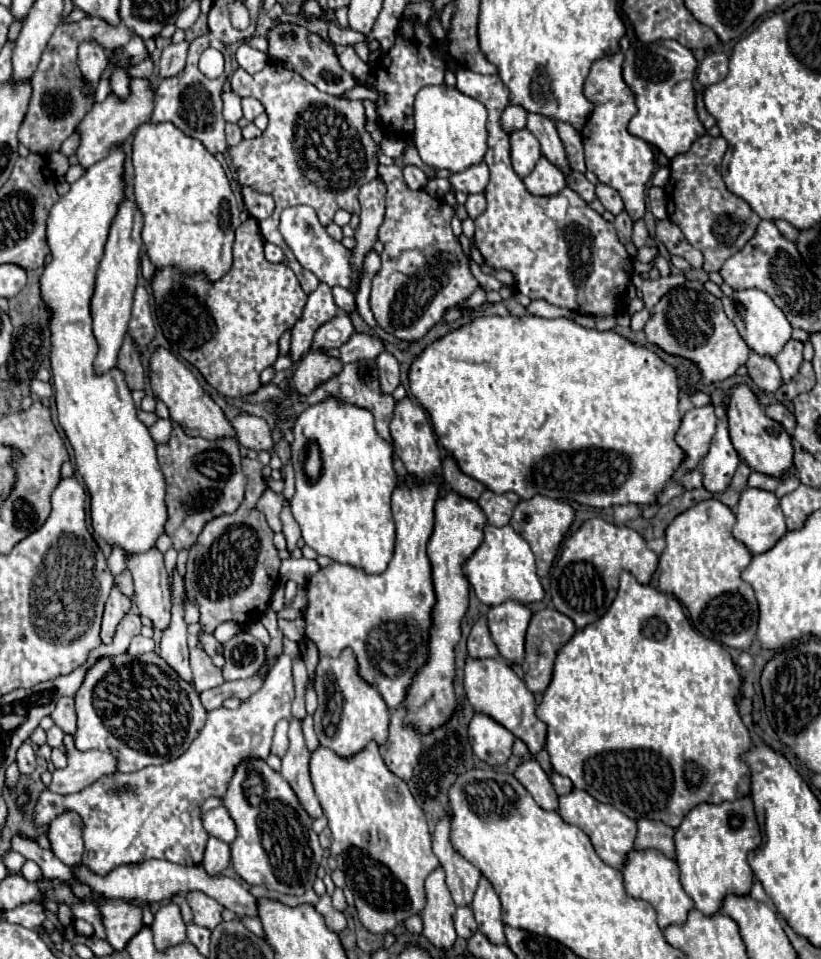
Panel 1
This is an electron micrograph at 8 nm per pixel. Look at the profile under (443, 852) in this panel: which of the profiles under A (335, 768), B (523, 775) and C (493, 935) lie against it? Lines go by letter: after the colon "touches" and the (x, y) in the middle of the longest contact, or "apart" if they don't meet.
A: touches (432, 849)
B: apart
C: touches (475, 890)

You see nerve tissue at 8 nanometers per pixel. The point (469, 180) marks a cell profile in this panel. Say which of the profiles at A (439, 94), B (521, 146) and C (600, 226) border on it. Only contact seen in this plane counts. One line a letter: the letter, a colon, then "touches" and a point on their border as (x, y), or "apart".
A: touches (467, 166)
B: apart
C: touches (489, 174)

